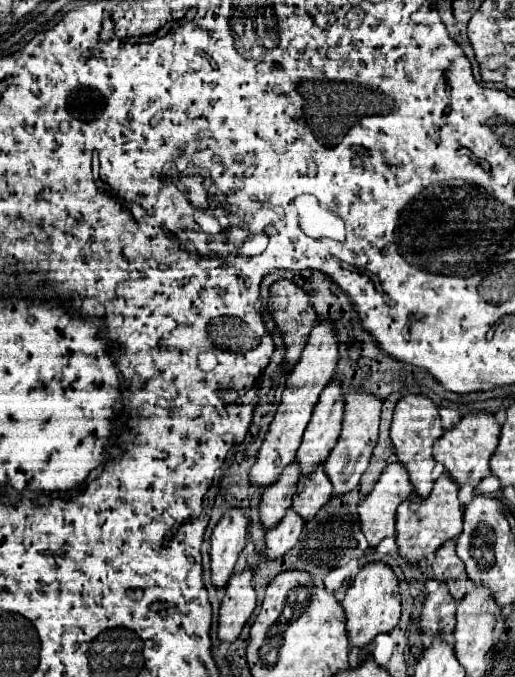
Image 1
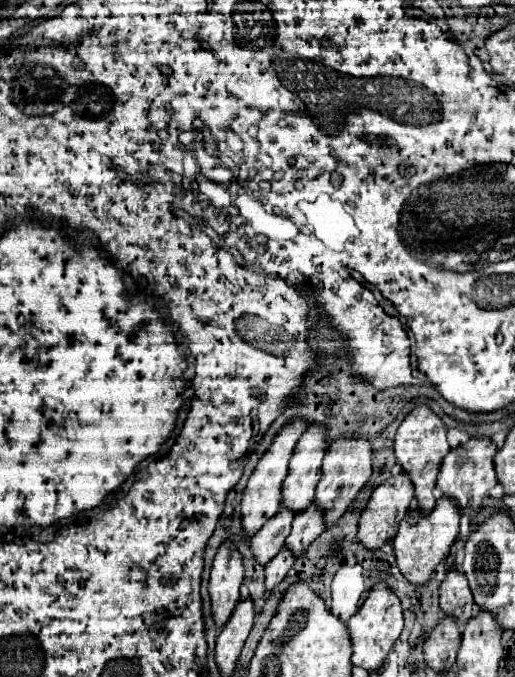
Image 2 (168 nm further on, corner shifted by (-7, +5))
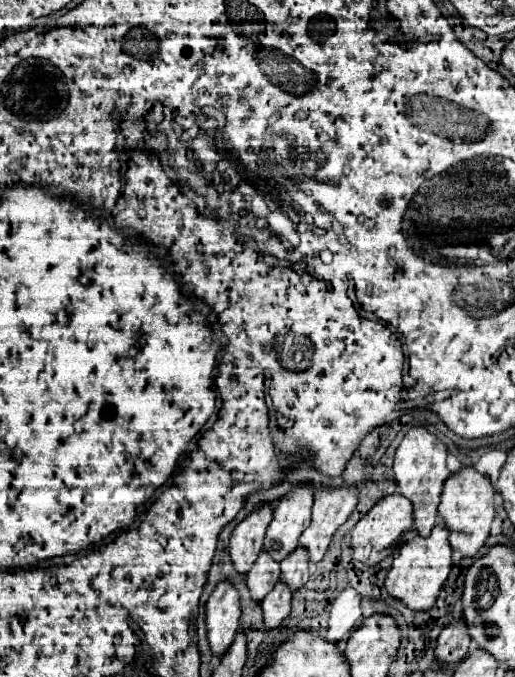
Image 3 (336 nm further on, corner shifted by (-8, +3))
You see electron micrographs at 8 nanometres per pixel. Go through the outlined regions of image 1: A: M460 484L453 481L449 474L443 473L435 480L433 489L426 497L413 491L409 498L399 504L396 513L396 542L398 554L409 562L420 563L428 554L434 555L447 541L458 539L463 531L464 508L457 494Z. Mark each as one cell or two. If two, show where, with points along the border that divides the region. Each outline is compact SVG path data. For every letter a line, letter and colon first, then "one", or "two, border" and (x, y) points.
A: one

